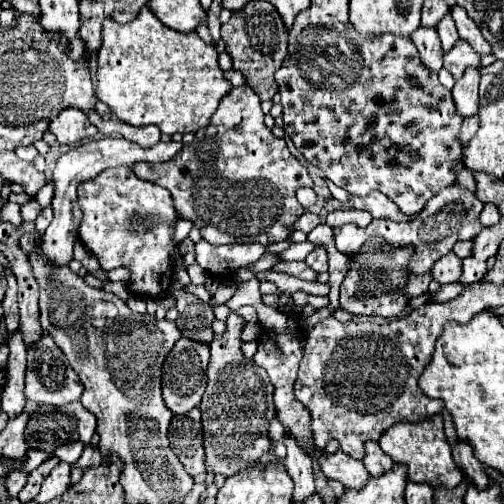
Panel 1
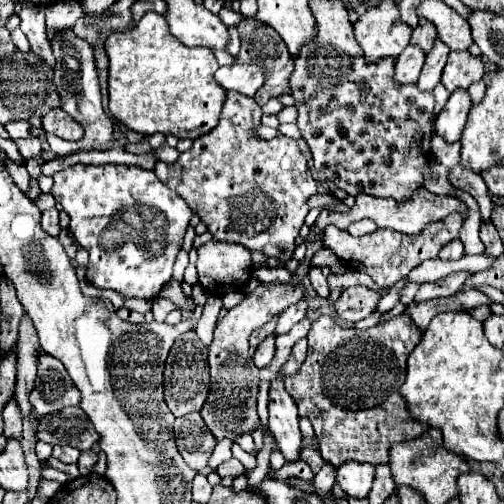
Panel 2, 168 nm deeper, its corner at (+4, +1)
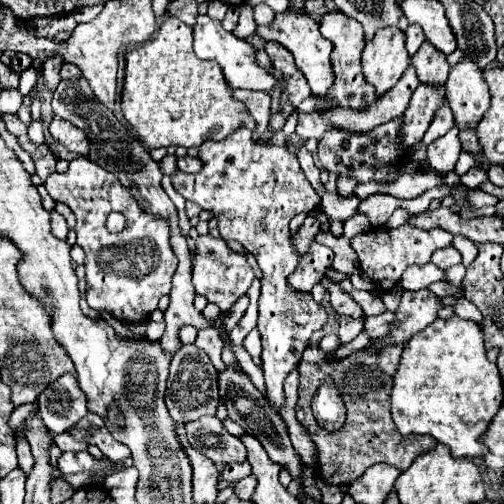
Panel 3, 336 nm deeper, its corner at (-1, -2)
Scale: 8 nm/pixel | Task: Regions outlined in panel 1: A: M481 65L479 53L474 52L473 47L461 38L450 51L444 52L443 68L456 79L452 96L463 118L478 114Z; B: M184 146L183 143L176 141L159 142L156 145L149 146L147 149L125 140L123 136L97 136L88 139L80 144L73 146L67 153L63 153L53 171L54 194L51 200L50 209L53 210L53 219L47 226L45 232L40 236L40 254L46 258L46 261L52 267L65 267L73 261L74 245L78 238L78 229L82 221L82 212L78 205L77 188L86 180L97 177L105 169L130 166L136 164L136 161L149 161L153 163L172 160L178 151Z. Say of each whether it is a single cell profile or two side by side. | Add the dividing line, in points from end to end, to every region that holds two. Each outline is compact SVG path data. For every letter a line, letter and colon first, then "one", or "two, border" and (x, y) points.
A: two, border (479, 68), (468, 67), (456, 80)
B: one

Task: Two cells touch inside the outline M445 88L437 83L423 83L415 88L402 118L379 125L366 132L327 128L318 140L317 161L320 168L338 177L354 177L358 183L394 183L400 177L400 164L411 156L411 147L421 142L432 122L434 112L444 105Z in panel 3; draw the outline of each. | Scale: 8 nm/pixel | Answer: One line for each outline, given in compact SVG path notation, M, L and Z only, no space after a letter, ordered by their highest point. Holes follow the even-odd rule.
M423 83L415 88L411 101L404 111L402 120L403 144L408 148L421 142L424 133L432 122L434 112L444 105L445 88L437 83Z
M393 119L366 132L327 128L318 140L317 161L320 168L338 177L354 177L358 183L394 183L400 177L400 164L411 156L411 148L403 144L404 121Z

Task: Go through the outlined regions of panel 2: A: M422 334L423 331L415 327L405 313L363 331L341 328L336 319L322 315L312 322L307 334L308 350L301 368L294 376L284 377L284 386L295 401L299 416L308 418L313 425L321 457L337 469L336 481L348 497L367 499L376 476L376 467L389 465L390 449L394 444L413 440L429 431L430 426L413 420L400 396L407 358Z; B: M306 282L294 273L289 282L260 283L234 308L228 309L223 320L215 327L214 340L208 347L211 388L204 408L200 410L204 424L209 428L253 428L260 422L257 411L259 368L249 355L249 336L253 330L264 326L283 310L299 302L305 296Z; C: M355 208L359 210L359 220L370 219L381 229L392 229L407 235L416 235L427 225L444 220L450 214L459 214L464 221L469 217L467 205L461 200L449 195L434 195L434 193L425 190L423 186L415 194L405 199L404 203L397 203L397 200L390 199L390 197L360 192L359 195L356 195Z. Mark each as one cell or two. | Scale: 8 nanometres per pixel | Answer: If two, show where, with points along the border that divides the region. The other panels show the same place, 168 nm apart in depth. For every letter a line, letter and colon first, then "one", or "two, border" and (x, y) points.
A: two, border (376, 466), (370, 462), (350, 460), (345, 461), (336, 468)
B: one
C: one

